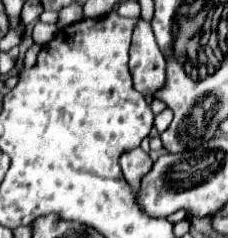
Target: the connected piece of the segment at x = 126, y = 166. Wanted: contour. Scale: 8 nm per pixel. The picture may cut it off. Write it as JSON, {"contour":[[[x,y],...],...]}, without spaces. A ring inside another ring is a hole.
{"contour":[[[136,147],[136,149],[130,149],[128,153],[122,153],[120,167],[122,167],[122,173],[124,173],[126,181],[136,189],[142,175],[146,175],[150,171],[152,159],[150,159],[148,153],[142,151],[142,147]]]}

